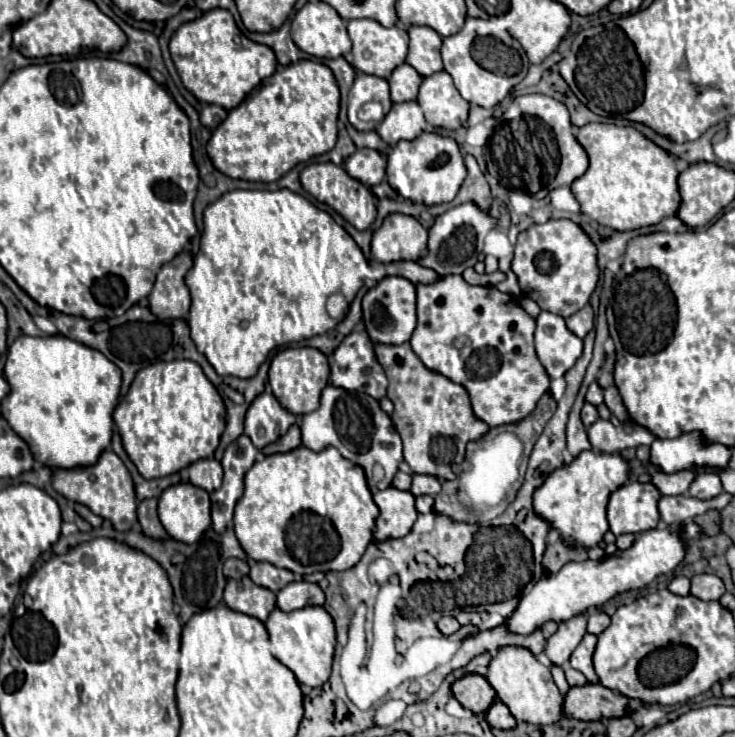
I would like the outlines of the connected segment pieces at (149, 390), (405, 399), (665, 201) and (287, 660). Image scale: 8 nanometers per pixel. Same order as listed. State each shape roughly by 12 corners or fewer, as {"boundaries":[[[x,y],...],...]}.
{"boundaries":[[[196,362],[138,372],[114,410],[150,480],[212,456],[226,406]],[[376,344],[414,474],[454,480],[488,432],[464,386]],[[586,124],[580,212],[636,230],[680,206],[674,158],[632,126]],[[322,606],[274,608],[272,654],[298,684],[330,678],[336,646]]]}

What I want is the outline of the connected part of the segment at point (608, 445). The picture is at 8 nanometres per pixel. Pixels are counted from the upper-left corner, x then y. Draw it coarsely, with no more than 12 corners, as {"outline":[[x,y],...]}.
{"outline":[[600,418],[588,428],[596,452],[618,454],[624,448],[652,444],[642,426],[626,432]]}

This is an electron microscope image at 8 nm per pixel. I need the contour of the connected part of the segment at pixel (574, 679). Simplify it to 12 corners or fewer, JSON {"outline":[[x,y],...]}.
{"outline":[[564,666],[566,680],[570,686],[586,686],[586,676],[574,670]]}

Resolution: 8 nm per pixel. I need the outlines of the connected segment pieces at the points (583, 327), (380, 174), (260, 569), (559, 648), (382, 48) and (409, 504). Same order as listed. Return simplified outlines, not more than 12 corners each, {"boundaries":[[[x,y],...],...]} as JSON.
{"boundaries":[[[592,306],[566,318],[566,326],[584,338],[594,326]],[[360,148],[344,162],[354,180],[376,186],[384,180],[386,160]],[[250,562],[254,584],[278,592],[294,582],[290,570]],[[586,616],[562,622],[544,648],[556,666],[570,654],[586,634]],[[376,20],[348,22],[352,66],[388,80],[408,34]],[[390,486],[374,492],[376,540],[402,538],[418,512],[414,496]]]}

